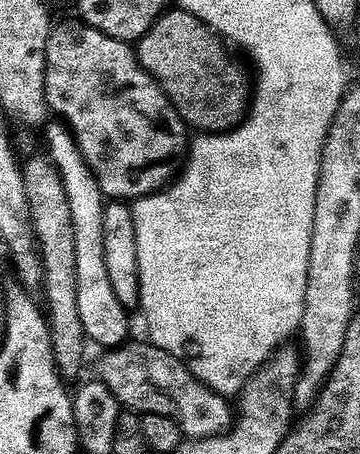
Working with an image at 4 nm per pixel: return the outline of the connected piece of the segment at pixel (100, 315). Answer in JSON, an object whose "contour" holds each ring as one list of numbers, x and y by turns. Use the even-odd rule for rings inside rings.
{"contour":[[62,122,48,123,46,155,57,166,61,182,65,185,65,198,69,198,69,218,73,218,73,242,77,249,77,310,81,313,81,326,88,341,96,340,110,350,126,341,128,309,113,294,109,273,105,271,105,238,103,237,103,205,105,197,101,186,86,158,83,157,75,135]]}

